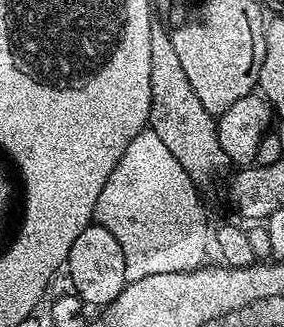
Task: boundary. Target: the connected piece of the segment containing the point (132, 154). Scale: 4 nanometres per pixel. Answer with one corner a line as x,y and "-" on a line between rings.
146,127
131,139
115,171
103,183
95,210
96,224
107,227
123,247
126,282
147,275
182,273
206,264
205,248
211,245
211,229
205,226
205,209
197,193
179,159
167,151
153,129

